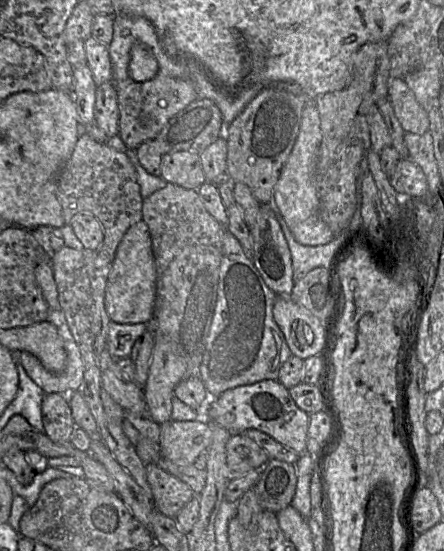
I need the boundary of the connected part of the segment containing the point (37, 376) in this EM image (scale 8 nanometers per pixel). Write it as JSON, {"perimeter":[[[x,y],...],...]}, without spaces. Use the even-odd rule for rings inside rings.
{"perimeter":[[[61,308],[50,310],[47,317],[47,321],[57,328],[67,354],[66,368],[62,373],[54,374],[46,370],[39,359],[27,351],[20,352],[20,363],[28,376],[45,394],[58,393],[68,398],[69,394],[81,391],[84,363],[79,346],[66,325],[65,318]]]}

